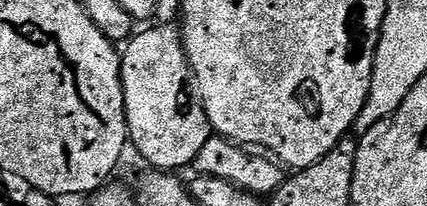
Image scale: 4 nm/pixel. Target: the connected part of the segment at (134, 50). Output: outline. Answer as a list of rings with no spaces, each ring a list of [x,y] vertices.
[[[152,27],[149,31],[133,34],[120,55],[120,80],[124,86],[124,112],[128,122],[131,146],[149,163],[149,168],[165,173],[179,172],[179,167],[195,164],[202,145],[212,136],[213,129],[206,117],[204,103],[194,86],[192,67],[184,48],[181,28]]]

